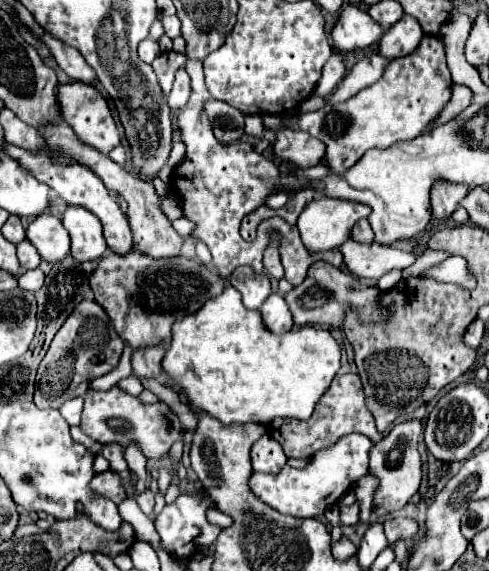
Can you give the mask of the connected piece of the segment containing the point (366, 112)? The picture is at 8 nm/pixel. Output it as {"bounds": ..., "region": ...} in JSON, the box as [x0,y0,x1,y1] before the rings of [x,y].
{"bounds":[298,36,452,172],"region":[[[424,36],[418,50],[406,58],[390,60],[384,74],[372,86],[360,90],[348,102],[326,104],[324,108],[298,116],[298,128],[326,144],[324,162],[332,172],[346,172],[366,150],[388,148],[398,140],[412,140],[422,134],[450,102],[452,78],[446,66],[446,46],[438,36]]]}

